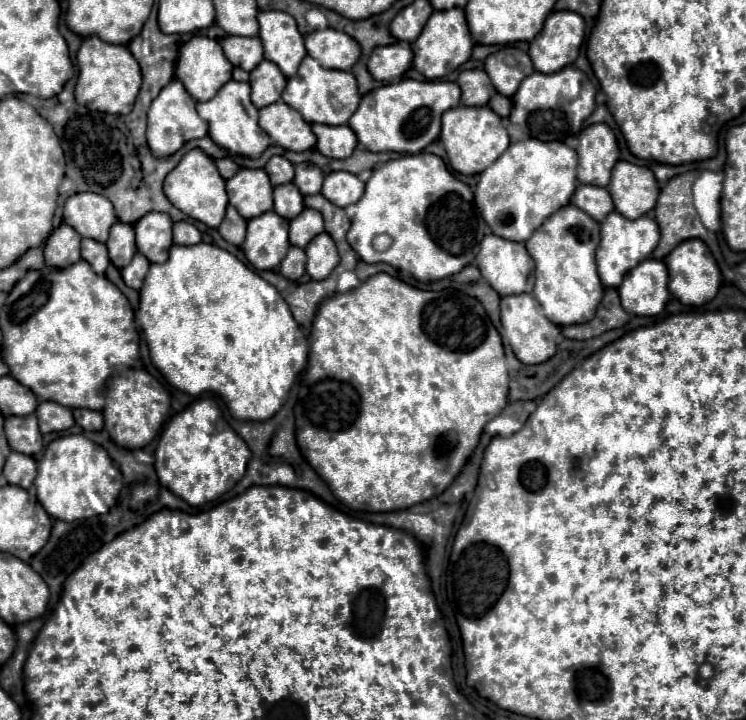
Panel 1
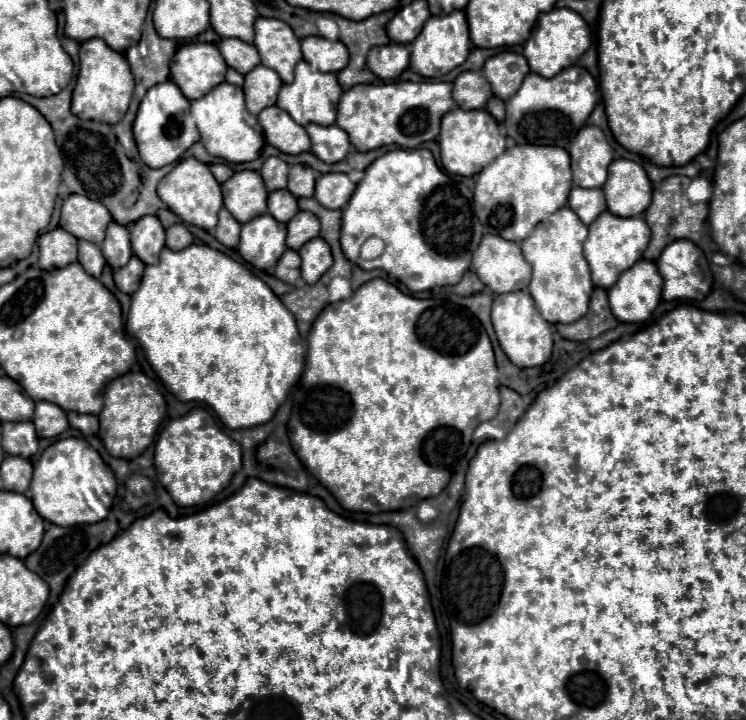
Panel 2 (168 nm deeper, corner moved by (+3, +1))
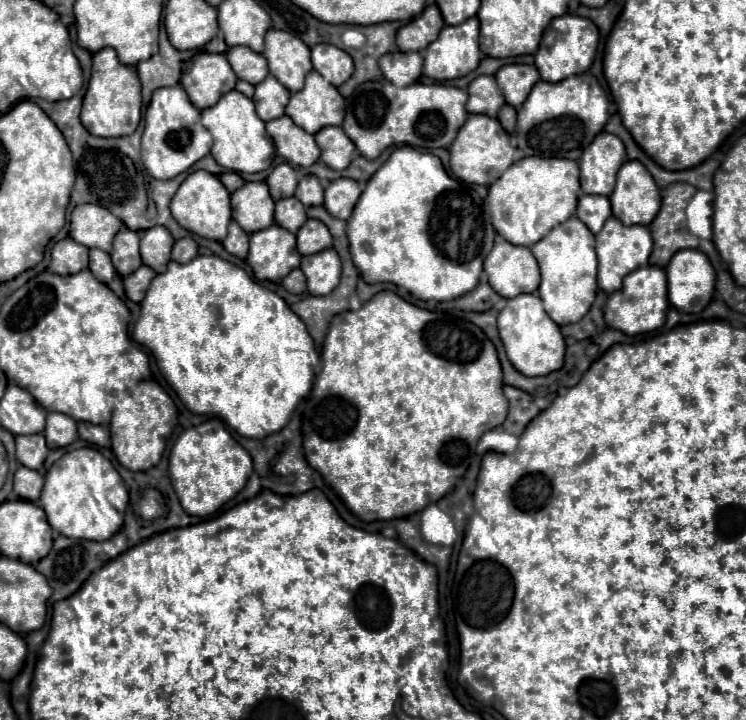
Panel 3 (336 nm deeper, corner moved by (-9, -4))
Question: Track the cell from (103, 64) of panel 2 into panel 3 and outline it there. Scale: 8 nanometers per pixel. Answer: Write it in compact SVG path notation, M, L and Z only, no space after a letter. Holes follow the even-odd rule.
M102 48L94 54L92 64L92 76L90 84L84 96L82 114L80 120L88 132L94 136L126 136L132 134L138 128L142 116L142 84L138 80L138 74L132 66L126 66L118 60L114 48Z

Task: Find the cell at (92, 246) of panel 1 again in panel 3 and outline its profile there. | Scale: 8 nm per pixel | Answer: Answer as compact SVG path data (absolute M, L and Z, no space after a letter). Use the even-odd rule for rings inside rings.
M92 248L90 250L90 272L102 282L102 284L110 284L116 270L112 266L110 254L100 250L100 248Z

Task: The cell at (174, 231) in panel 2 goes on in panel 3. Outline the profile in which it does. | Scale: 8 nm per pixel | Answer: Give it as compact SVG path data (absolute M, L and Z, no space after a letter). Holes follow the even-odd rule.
M190 236L176 240L176 244L174 244L174 248L172 248L172 260L188 262L188 260L192 260L196 254L198 254L198 246L196 246L196 242L194 242Z

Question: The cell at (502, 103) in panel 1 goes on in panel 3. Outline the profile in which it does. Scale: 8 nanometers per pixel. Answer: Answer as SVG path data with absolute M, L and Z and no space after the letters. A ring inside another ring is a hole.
M506 104L506 106L500 110L498 120L500 120L500 124L504 124L504 130L506 130L506 132L514 132L514 126L516 126L516 110Z

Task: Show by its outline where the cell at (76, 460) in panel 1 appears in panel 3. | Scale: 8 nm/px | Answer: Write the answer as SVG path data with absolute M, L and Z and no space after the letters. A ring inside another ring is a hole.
M84 446L66 452L60 460L52 464L46 474L40 506L48 516L48 524L60 534L68 538L108 540L120 530L124 522L128 490L112 462L104 458L96 448Z

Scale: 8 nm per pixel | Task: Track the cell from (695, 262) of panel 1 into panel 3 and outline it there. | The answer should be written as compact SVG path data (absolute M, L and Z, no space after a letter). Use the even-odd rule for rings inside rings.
M680 250L666 266L670 304L684 314L702 312L714 294L716 272L700 250Z

